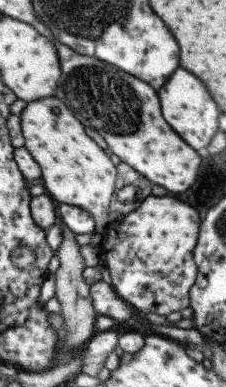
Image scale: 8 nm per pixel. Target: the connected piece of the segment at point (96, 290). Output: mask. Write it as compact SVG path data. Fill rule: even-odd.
M103 280L96 281L89 286L89 295L93 309L99 316L104 315L113 320L124 320L134 313L134 309L123 301L114 292L114 289Z

